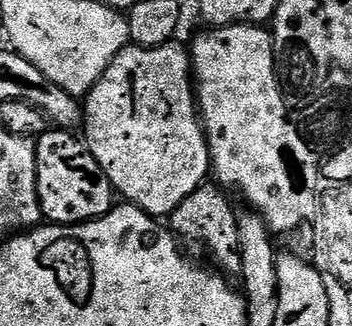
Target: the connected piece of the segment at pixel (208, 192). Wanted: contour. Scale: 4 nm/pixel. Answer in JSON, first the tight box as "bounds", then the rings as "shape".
{"bounds":[168,185,242,277],"shape":[[[203,185],[196,188],[192,194],[184,197],[184,201],[180,201],[180,205],[176,205],[174,212],[168,216],[168,227],[179,240],[187,239],[190,243],[199,243],[200,246],[206,247],[211,261],[215,263],[213,266],[219,272],[227,271],[222,273],[238,277],[242,274],[238,215],[233,205],[226,200],[225,195],[227,196],[216,185]]]}

